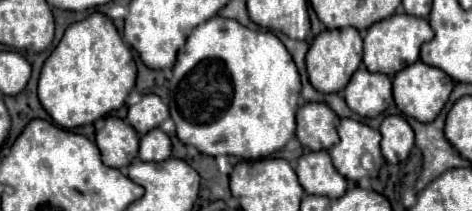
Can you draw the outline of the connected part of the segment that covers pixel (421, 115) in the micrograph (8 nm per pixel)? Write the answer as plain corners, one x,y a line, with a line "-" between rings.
416,61
412,67
406,67
404,71
400,71
400,73
394,75
392,87
394,87
396,107
404,115
414,117
414,119
420,119
422,123
430,123
432,119
436,119
436,115
446,105
446,101
448,101
448,97
452,93
454,81
444,71
440,71
436,67
430,67
430,65
422,63
422,61

